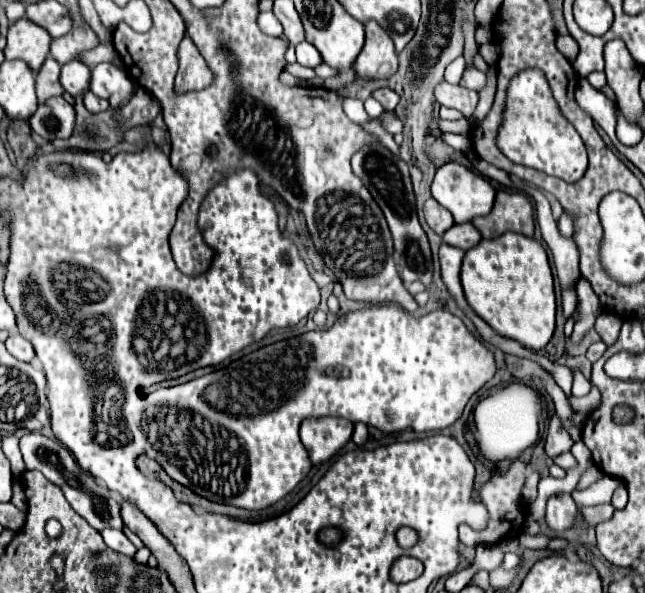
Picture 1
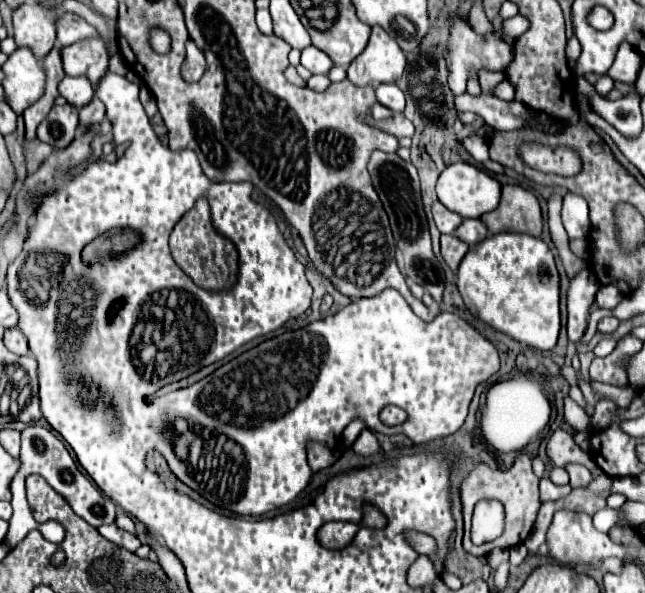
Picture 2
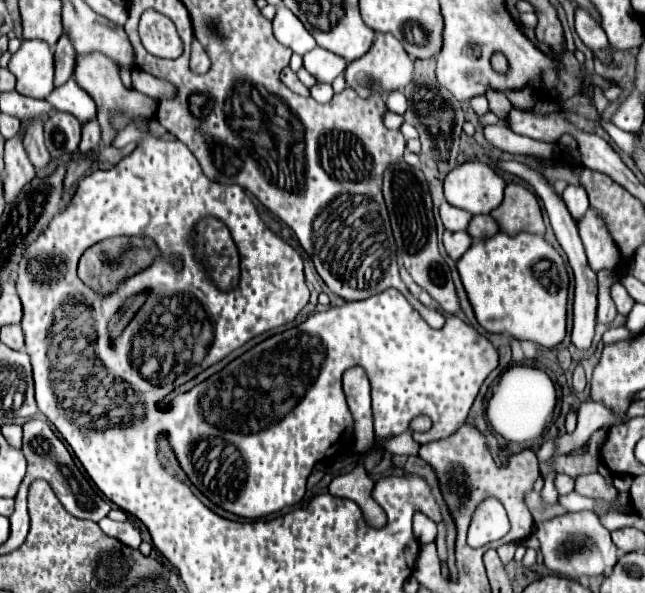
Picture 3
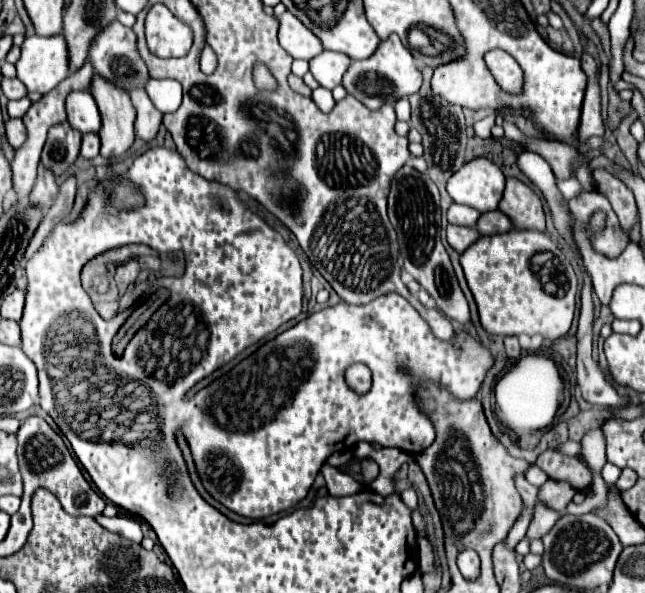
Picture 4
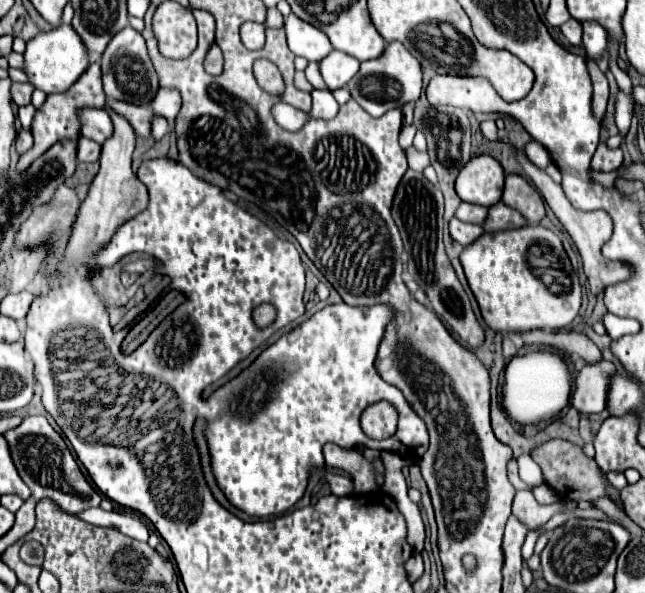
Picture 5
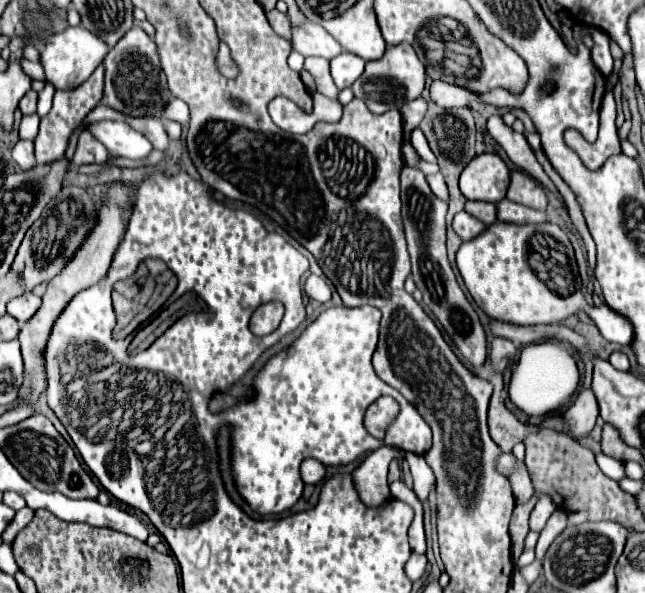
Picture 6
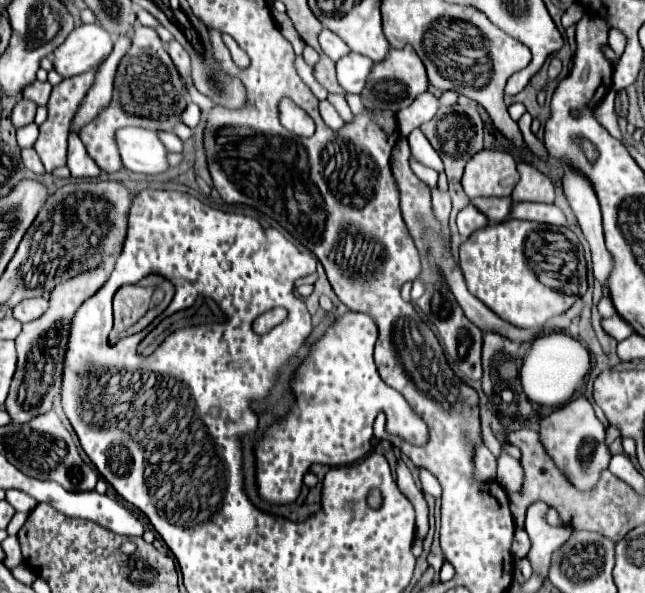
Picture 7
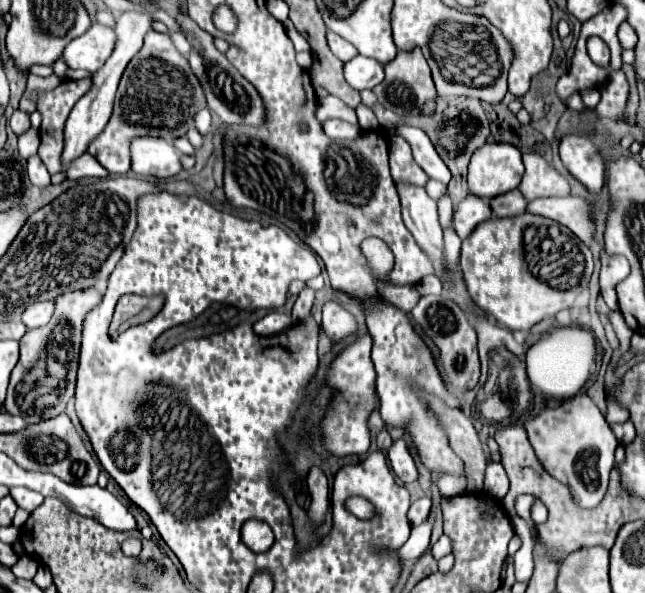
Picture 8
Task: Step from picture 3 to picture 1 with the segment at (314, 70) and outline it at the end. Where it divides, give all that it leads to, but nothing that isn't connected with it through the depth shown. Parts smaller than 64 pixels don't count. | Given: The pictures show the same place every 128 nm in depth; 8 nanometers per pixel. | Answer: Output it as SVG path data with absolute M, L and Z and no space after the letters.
M300 42L300 44L296 44L296 58L298 58L298 62L300 62L302 66L310 66L310 68L322 64L320 52L318 52L310 42Z

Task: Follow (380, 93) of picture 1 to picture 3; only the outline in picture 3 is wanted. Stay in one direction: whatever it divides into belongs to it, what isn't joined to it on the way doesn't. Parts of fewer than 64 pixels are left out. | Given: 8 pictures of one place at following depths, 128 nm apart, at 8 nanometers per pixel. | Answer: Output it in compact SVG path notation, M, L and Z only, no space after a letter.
M400 90L388 92L384 96L384 102L386 102L386 108L390 112L396 112L396 114L404 114L406 112L406 98L404 98L404 94Z

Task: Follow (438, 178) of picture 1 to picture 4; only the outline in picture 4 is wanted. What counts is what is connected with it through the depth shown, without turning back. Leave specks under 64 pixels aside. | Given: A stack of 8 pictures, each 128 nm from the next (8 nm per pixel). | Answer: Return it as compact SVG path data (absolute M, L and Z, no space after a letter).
M474 158L450 176L446 190L456 204L490 212L498 208L502 198L504 174L488 158Z

